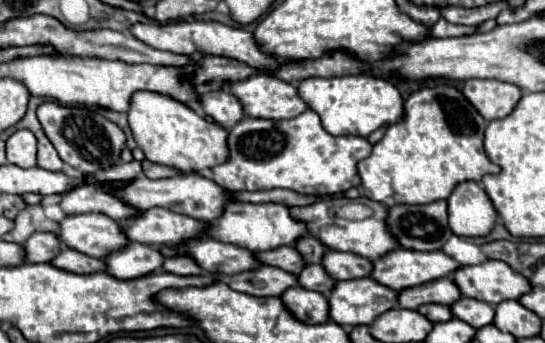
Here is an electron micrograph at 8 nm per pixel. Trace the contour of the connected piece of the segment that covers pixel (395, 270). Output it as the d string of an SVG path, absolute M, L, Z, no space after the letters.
M396 249L374 261L372 279L396 291L420 287L430 281L452 275L462 265L444 251L416 253L412 249Z

